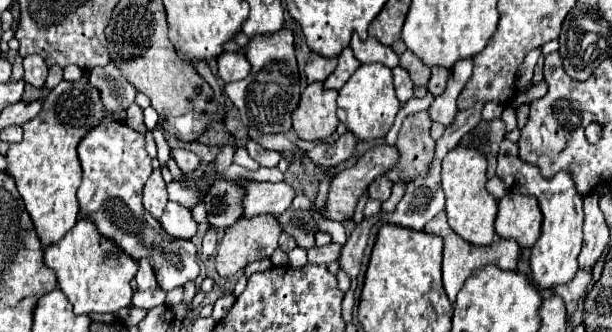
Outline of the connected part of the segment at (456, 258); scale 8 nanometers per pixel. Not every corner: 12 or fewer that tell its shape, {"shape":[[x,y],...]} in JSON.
{"shape":[[446,213],[424,227],[444,239],[442,279],[450,303],[462,283],[486,265],[516,269],[512,239],[474,247],[452,233]]}

